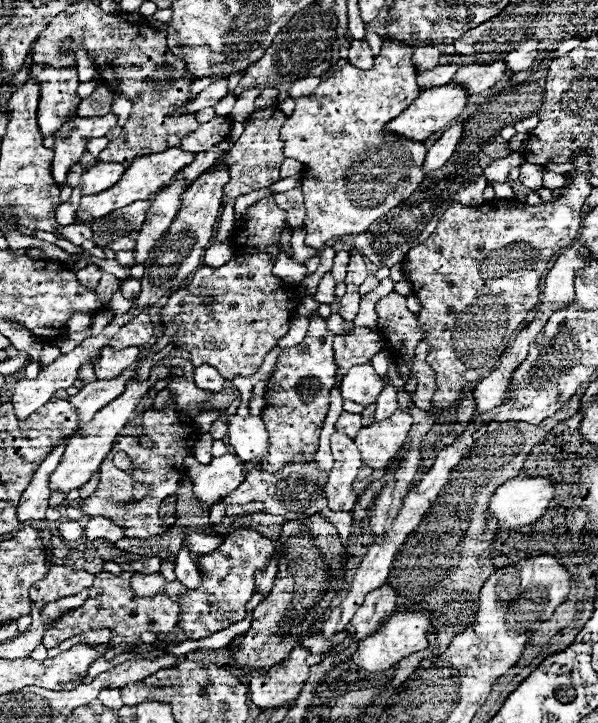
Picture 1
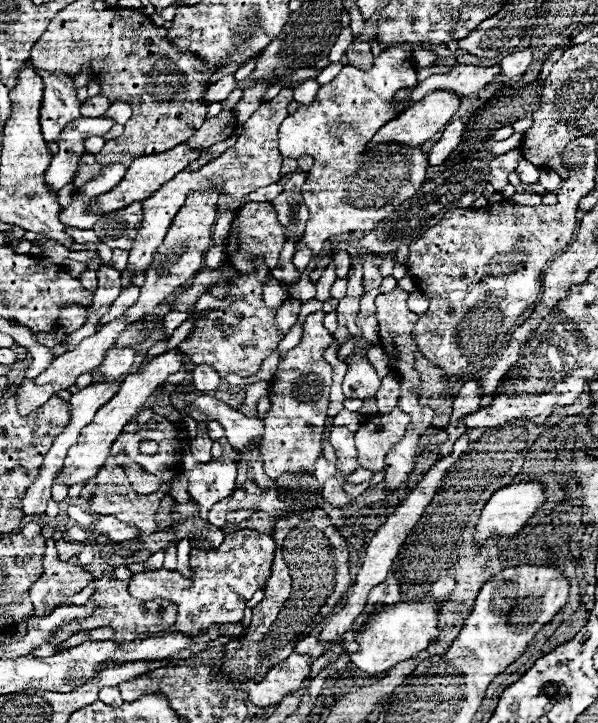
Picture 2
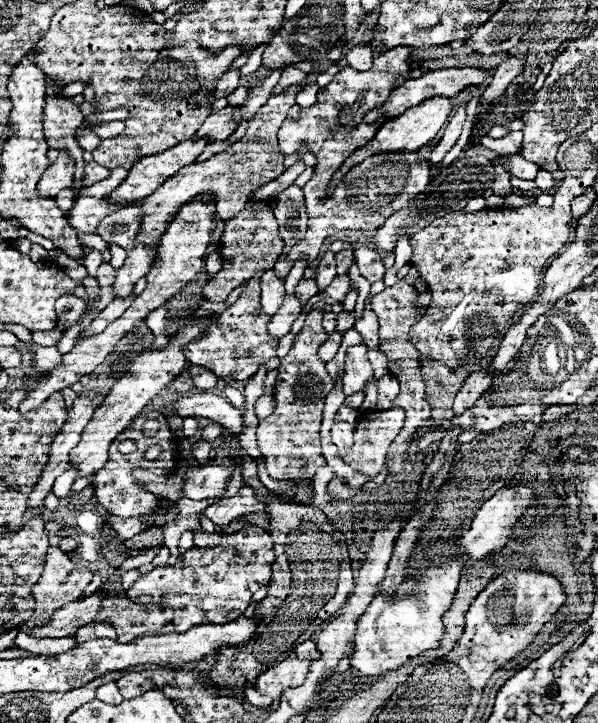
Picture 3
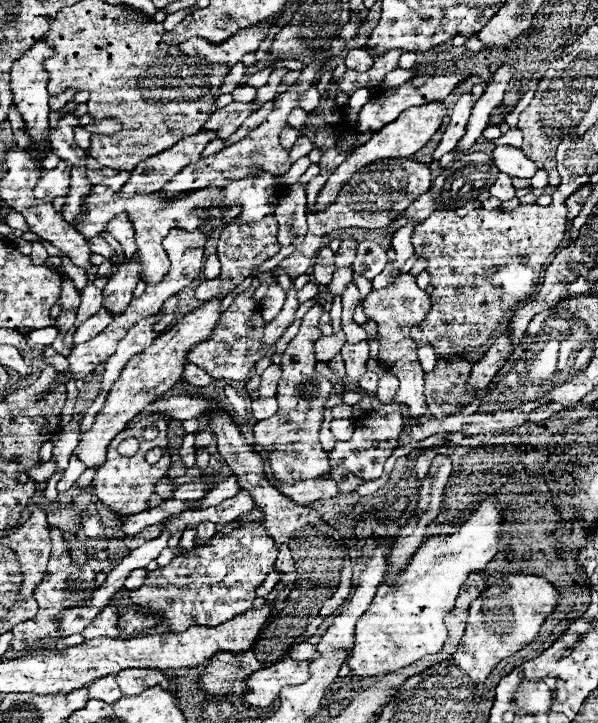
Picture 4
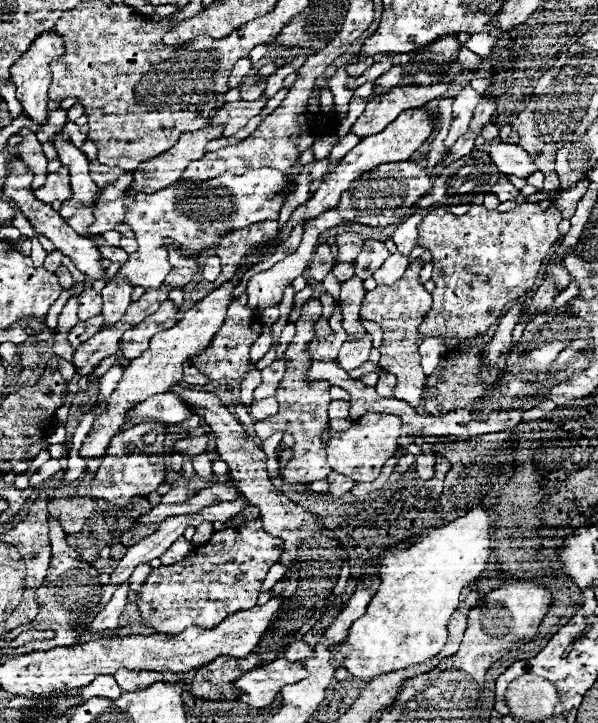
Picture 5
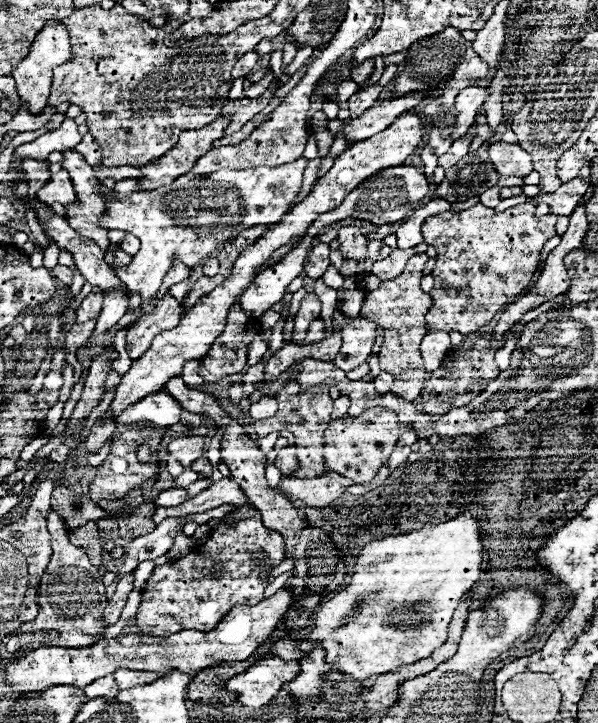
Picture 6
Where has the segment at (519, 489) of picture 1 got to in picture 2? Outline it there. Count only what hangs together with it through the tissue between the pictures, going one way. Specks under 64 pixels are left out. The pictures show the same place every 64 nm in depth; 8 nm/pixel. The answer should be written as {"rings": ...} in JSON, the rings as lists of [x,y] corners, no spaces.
{"rings":[[[512,482],[508,486],[502,486],[494,492],[494,496],[486,502],[480,522],[476,526],[476,540],[484,542],[490,536],[512,536],[522,526],[530,522],[530,518],[536,514],[536,510],[546,502],[546,486],[542,482]]]}

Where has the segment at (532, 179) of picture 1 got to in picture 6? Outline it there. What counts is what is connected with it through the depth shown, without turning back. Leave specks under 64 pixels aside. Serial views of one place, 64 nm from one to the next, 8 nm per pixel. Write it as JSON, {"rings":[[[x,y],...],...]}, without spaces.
{"rings":[[[494,142],[488,146],[490,160],[500,176],[528,176],[534,168],[530,162],[530,154],[524,152],[518,144]]]}

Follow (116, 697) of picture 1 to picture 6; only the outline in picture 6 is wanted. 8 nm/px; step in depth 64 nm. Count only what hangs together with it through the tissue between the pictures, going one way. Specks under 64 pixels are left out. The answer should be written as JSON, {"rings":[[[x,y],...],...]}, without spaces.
{"rings":[[[106,676],[106,678],[100,678],[100,680],[94,680],[90,686],[86,686],[84,690],[84,696],[86,698],[96,698],[96,696],[104,696],[104,698],[114,698],[118,696],[120,688],[116,686],[114,678],[112,676]]]}

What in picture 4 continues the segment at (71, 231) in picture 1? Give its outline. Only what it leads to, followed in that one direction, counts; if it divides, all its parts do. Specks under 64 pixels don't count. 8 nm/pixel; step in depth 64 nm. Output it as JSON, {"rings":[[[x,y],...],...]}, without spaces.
{"rings":[[[102,236],[88,238],[88,242],[90,242],[90,250],[92,250],[94,254],[102,254],[102,256],[106,256],[106,258],[112,258],[112,256],[114,256],[112,246],[110,246]]]}

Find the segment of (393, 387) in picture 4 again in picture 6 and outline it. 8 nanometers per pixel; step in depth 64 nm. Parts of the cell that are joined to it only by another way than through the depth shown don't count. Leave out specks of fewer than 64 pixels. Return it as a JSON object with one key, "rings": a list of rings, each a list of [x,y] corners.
{"rings":[[[380,372],[374,380],[374,386],[376,386],[376,392],[378,394],[388,394],[390,388],[392,388],[392,382],[394,382],[394,376],[388,374],[388,372]]]}

